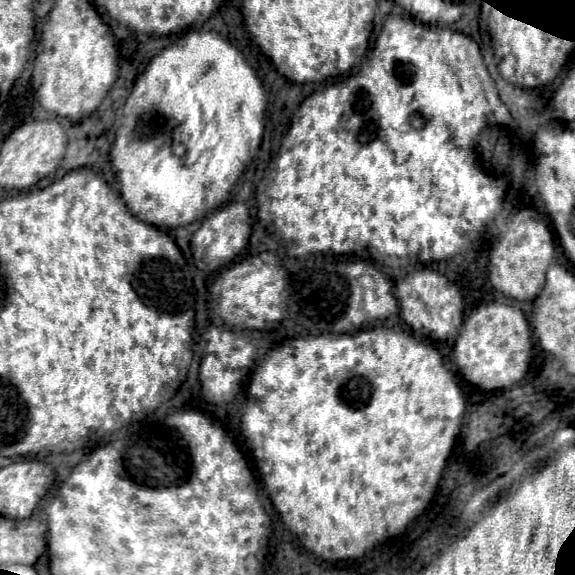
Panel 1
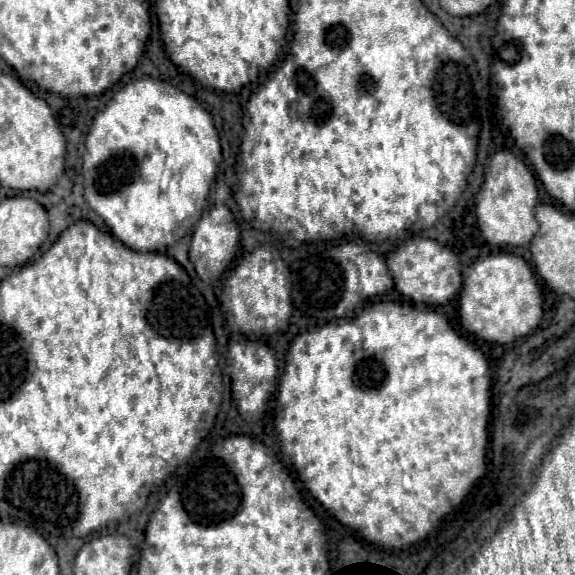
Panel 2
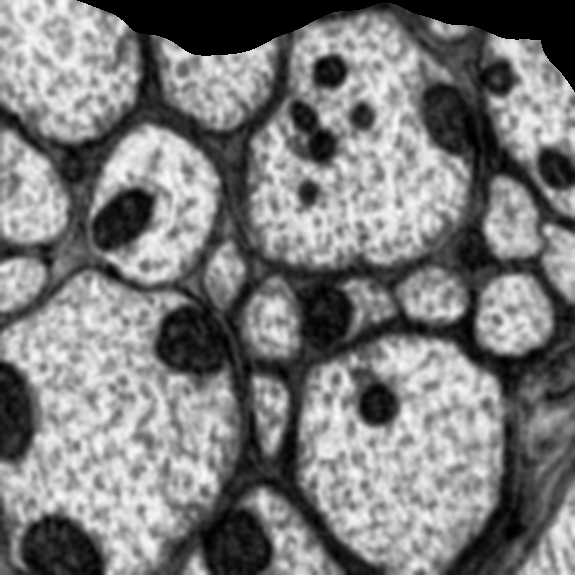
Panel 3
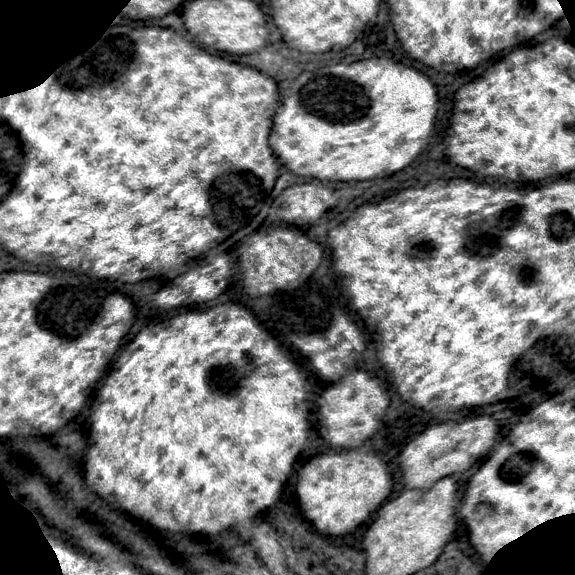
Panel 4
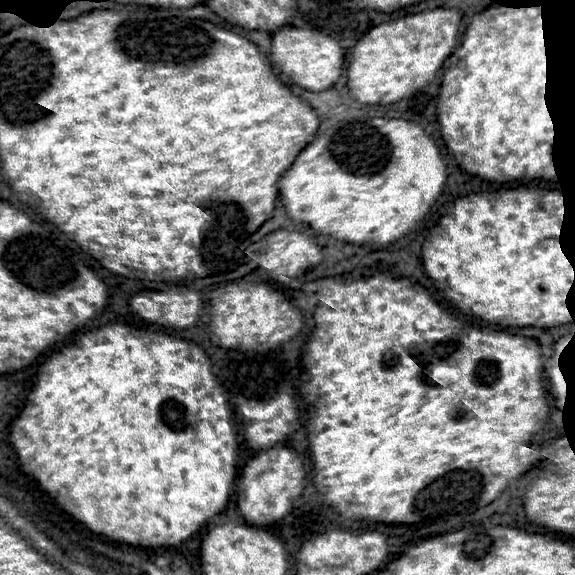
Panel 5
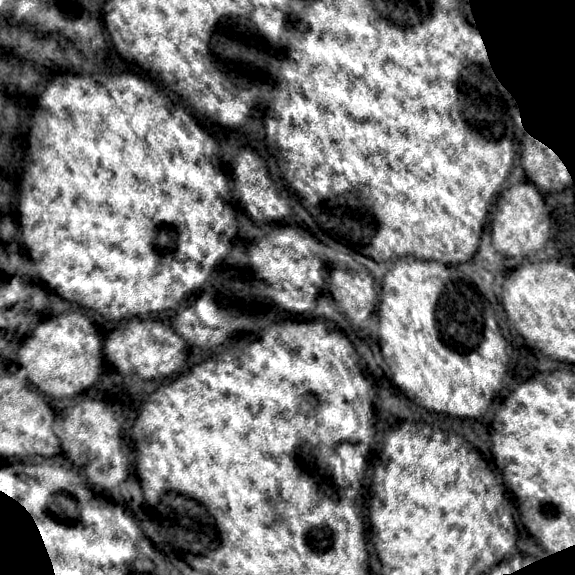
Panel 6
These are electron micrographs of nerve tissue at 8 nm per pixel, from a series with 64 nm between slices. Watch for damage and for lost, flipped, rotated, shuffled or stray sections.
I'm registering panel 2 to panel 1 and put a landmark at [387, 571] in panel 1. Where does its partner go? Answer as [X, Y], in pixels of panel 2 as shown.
[464, 543]

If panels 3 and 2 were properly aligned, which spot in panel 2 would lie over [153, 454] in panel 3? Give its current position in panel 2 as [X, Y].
[135, 406]

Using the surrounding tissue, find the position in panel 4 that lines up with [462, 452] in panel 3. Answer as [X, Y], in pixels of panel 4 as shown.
[214, 485]

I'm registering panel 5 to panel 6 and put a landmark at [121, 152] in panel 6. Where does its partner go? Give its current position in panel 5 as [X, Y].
[91, 408]

